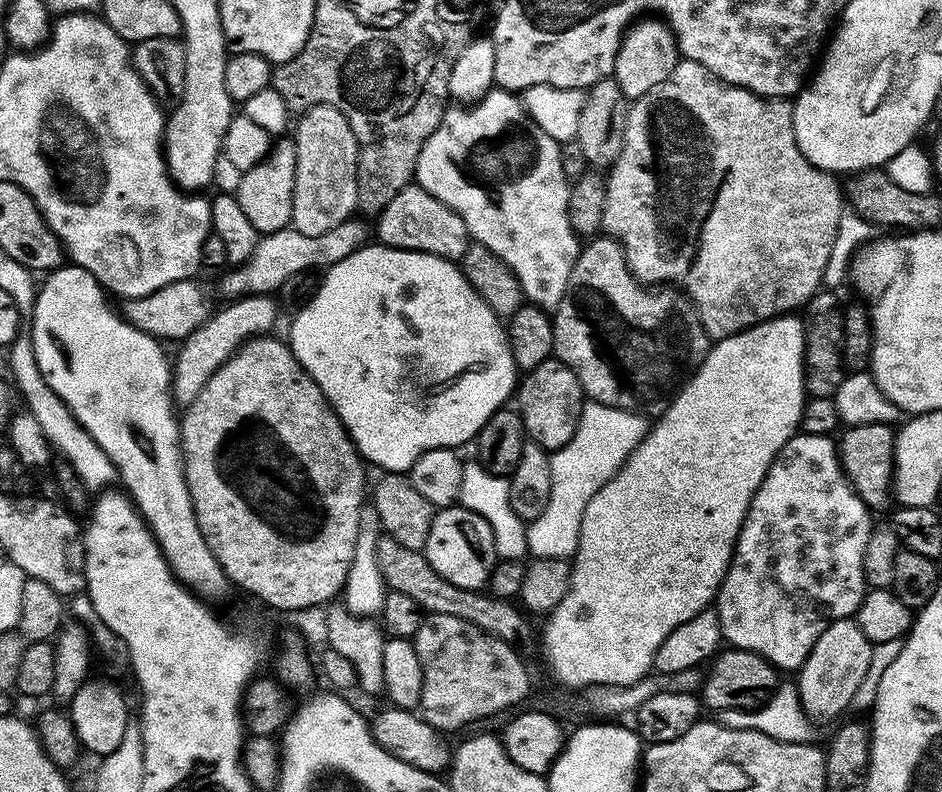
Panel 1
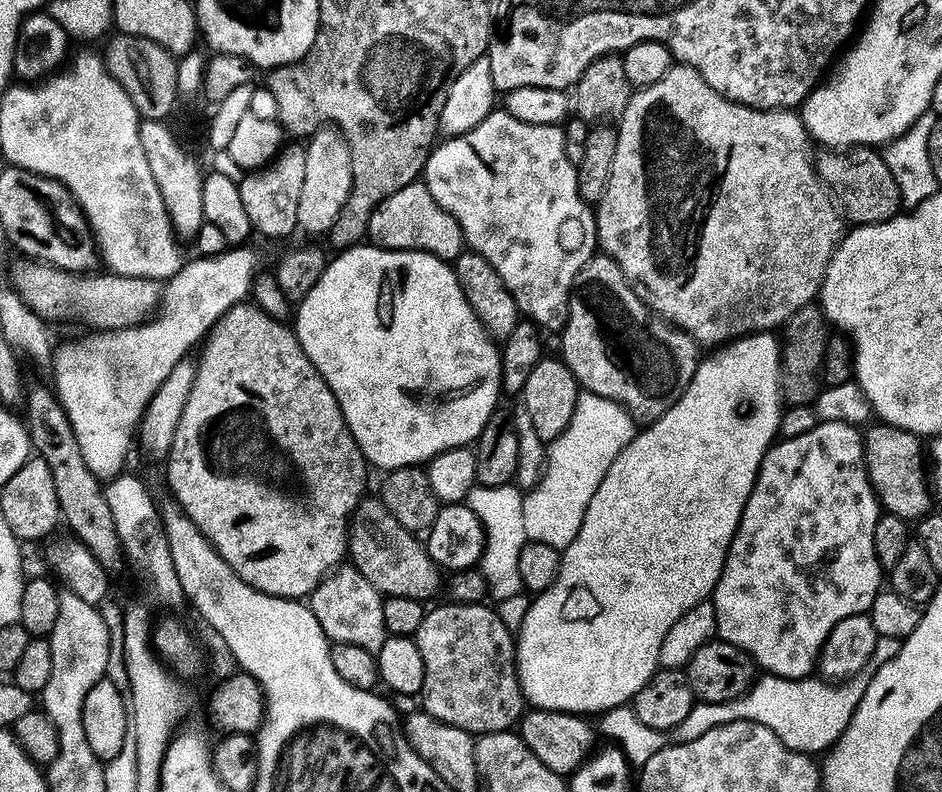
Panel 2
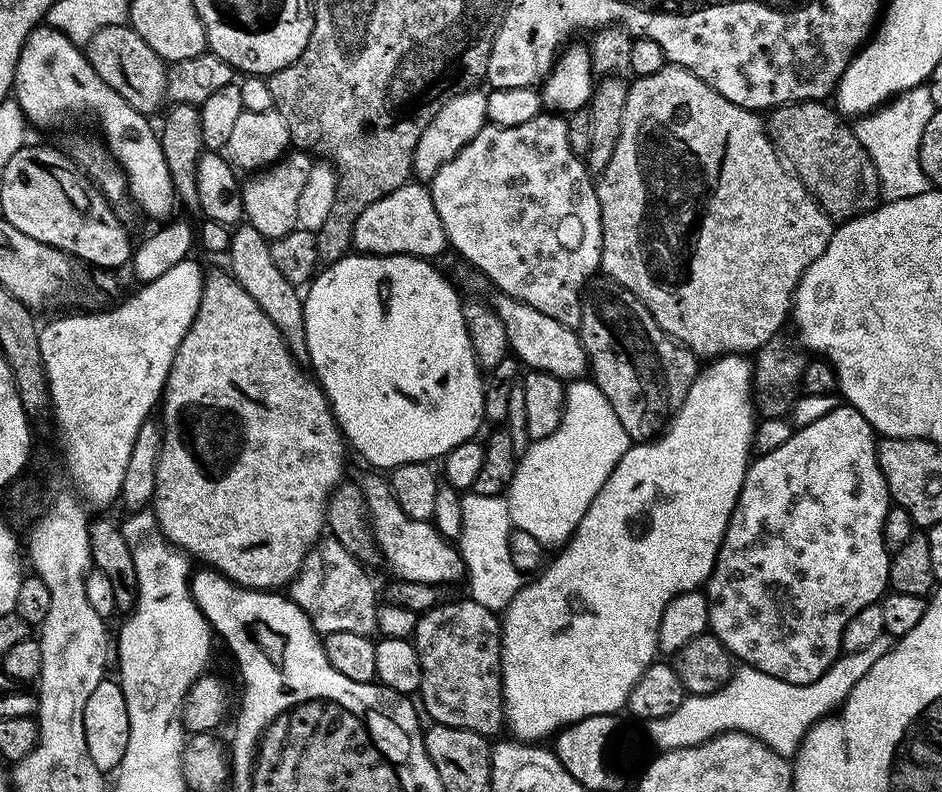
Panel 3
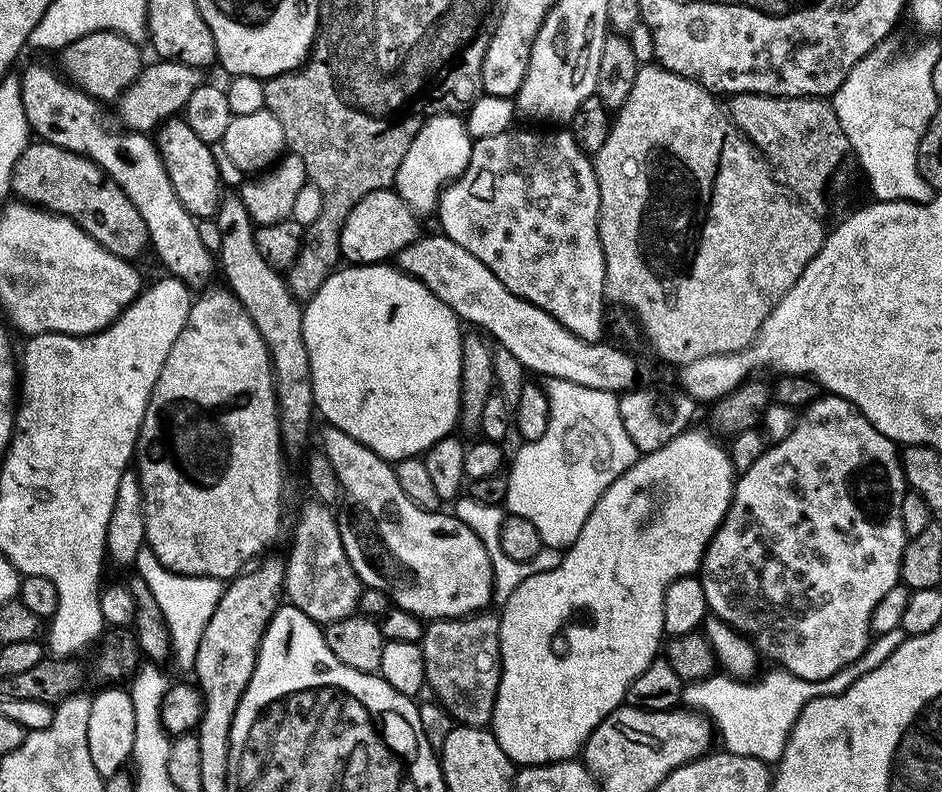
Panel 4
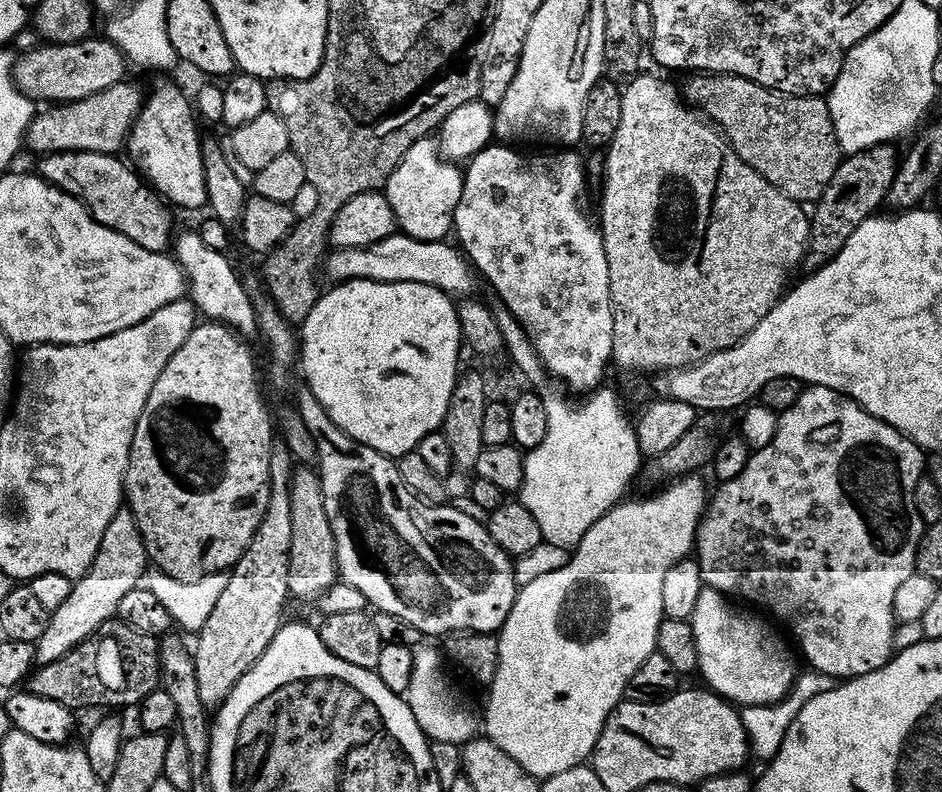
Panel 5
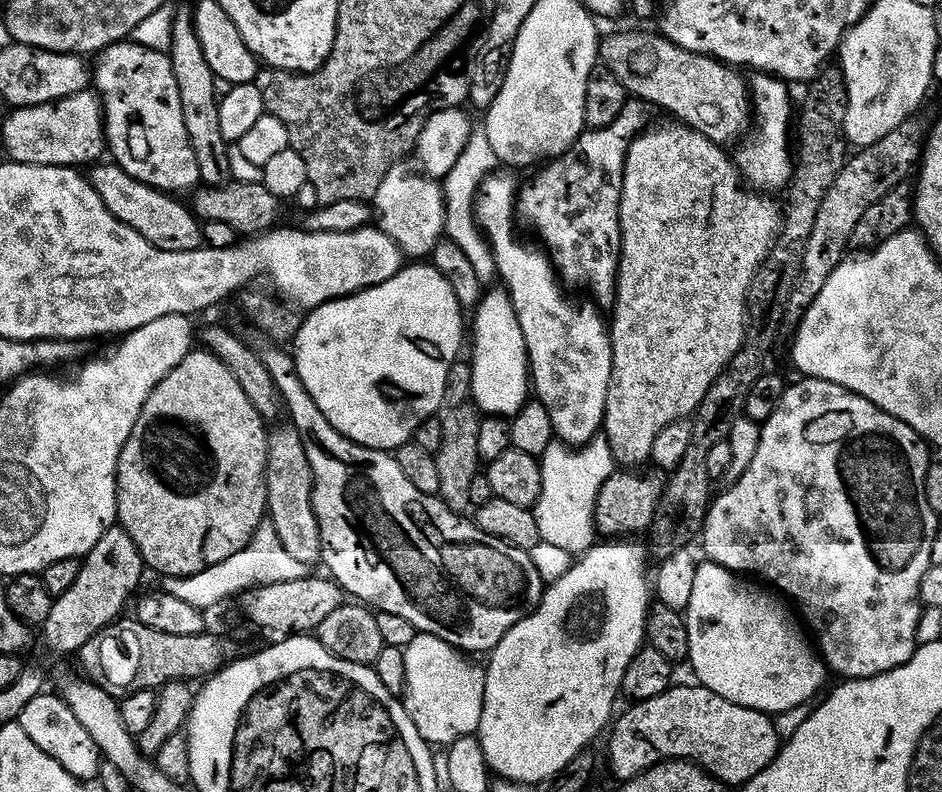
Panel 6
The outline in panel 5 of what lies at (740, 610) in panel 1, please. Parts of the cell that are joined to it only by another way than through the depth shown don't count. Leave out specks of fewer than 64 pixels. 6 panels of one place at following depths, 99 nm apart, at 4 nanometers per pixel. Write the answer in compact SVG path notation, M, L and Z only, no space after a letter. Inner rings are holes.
M821 384L805 387L798 402L794 402L790 410L779 413L776 433L770 443L755 449L749 455L746 470L742 470L738 478L723 481L713 496L711 493L700 518L700 525L696 528L694 545L694 556L700 561L700 573L705 585L729 598L741 596L752 604L769 608L792 631L797 644L795 647L798 652L800 647L799 655L808 659L809 669L837 678L851 678L878 670L894 655L898 627L897 618L892 613L894 596L898 594L898 586L902 586L902 582L906 582L906 578L910 578L910 574L916 571L916 551L926 525L918 514L918 506L914 506L914 490L925 472L925 449L915 444L908 436L902 435L894 426L874 418L861 404L855 404L849 396L834 388Z

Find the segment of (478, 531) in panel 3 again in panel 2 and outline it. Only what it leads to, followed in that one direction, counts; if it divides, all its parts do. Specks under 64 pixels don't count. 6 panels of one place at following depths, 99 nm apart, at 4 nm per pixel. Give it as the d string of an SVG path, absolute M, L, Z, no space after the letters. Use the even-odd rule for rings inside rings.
M511 483L493 488L477 486L468 495L466 503L484 528L484 552L478 567L488 583L488 596L496 600L512 600L524 588L518 574L518 554L522 554L522 546L528 540L526 526L522 526L524 496L521 489Z

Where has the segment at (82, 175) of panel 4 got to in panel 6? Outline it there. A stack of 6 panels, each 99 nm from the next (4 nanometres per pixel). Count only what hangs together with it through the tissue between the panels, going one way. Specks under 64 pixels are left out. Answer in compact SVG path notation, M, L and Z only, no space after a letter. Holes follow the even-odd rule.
M115 162L104 163L97 163L91 169L90 179L98 198L102 198L106 210L110 210L118 222L126 222L126 226L138 230L138 234L142 234L146 242L158 246L158 250L194 250L201 247L201 221L185 201L184 204L180 201L183 199L138 182Z

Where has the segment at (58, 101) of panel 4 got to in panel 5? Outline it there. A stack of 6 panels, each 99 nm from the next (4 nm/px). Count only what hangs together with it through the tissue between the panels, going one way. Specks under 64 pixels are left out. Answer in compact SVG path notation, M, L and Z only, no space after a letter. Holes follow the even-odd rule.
M199 231L184 232L175 237L174 259L184 271L186 292L193 304L196 305L197 313L201 317L218 324L227 324L234 332L248 338L255 333L256 315L252 305L250 292L244 289L238 273L232 269L232 264L227 260L224 252L219 252L206 246L202 242Z

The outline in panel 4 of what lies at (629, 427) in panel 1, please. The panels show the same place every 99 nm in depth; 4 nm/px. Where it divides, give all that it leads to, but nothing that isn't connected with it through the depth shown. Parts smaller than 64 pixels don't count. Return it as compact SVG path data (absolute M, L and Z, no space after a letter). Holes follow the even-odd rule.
M554 379L547 381L546 391L550 402L550 426L546 426L546 434L542 434L542 438L521 443L516 457L513 460L511 457L506 472L506 508L511 515L534 522L538 534L542 534L545 549L566 550L576 541L582 526L586 526L586 518L590 518L598 498L602 498L604 491L634 463L638 453L634 442L630 442L630 434L626 434L626 426L622 426L617 393L590 390L590 386Z

